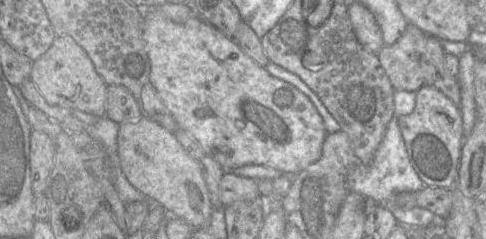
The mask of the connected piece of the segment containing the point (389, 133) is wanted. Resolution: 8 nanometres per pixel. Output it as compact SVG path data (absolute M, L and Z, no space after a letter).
M394 90L393 94L393 103L394 103L394 111L393 116L388 123L388 126L386 128L385 134L382 138L382 141L380 142L374 157L368 165L363 165L359 162L350 170L347 178L347 186L349 189L349 192L355 192L358 194L363 195L365 198L367 198L368 201L372 201L375 204L378 204L380 206L383 206L387 208L396 218L396 220L400 223L400 217L407 217L406 211L411 211L412 209L401 209L399 207L396 207L394 205L394 197L396 194L402 191L417 191L421 188L423 188L424 183L417 175L416 171L414 170L406 150L404 139L401 135L399 125L398 125L398 119L403 115L410 114L416 103L416 92L414 91L404 91L404 90Z

